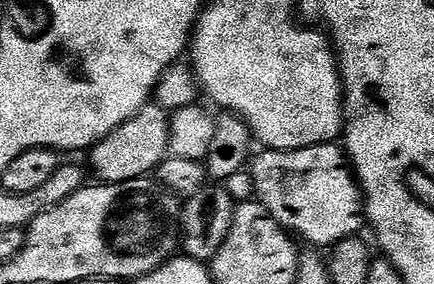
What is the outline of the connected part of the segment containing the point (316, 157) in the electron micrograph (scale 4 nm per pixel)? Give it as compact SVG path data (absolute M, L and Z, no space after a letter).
M338 142L318 143L312 147L303 147L300 151L263 149L260 152L249 163L251 180L255 186L254 198L277 220L284 231L324 249L330 249L343 239L360 234L359 226L362 228L365 223L363 197L344 148Z

